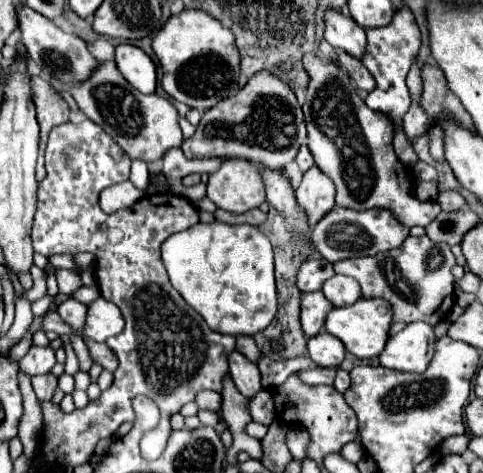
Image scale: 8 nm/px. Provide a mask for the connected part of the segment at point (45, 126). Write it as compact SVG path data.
M32 77L32 99L36 105L36 117L40 125L40 155L36 163L36 179L42 181L46 175L44 169L44 149L46 149L46 139L52 127L66 123L68 121L68 103L54 91L50 89L48 81L42 77Z

